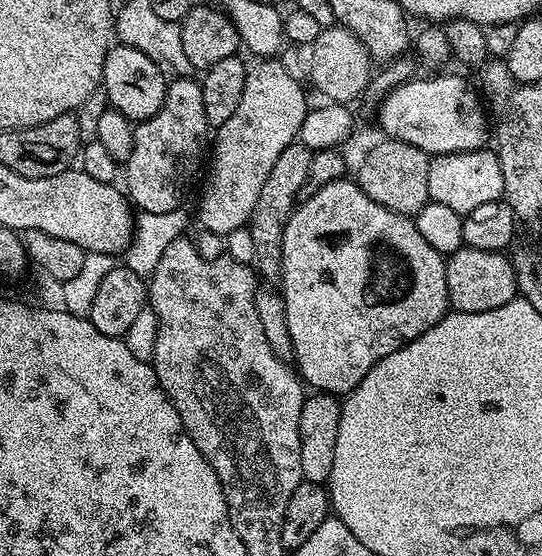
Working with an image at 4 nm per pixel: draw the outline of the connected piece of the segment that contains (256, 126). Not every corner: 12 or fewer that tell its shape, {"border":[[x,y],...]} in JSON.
{"border":[[277,61],[249,67],[216,130],[199,219],[248,224],[267,175],[308,113]]}

